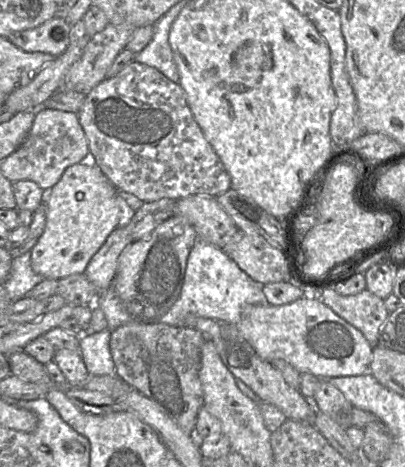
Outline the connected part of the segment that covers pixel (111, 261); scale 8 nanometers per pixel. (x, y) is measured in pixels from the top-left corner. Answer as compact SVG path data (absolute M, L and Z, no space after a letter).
M124 226L117 227L102 247L91 258L84 274L97 290L105 291L117 271L118 258L124 248L133 242Z

